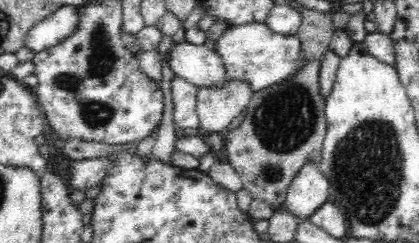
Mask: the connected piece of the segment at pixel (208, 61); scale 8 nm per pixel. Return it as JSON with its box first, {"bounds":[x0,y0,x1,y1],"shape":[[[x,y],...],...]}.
{"bounds":[169,40,230,88],"shape":[[[186,40],[175,46],[169,65],[174,74],[198,88],[211,88],[230,79],[216,51]]]}

